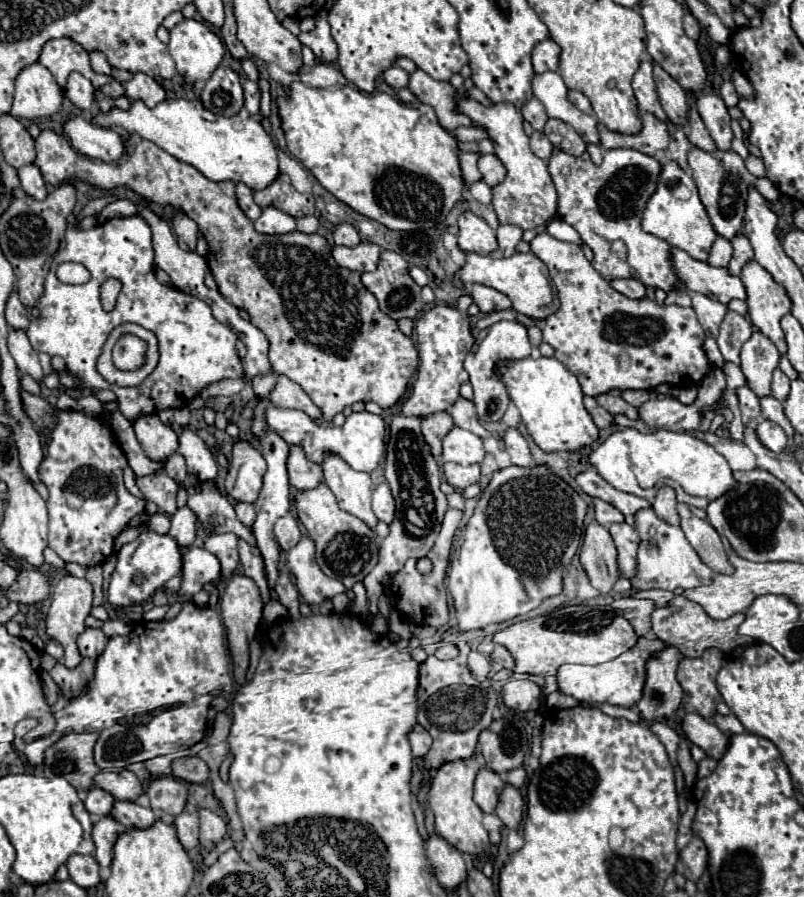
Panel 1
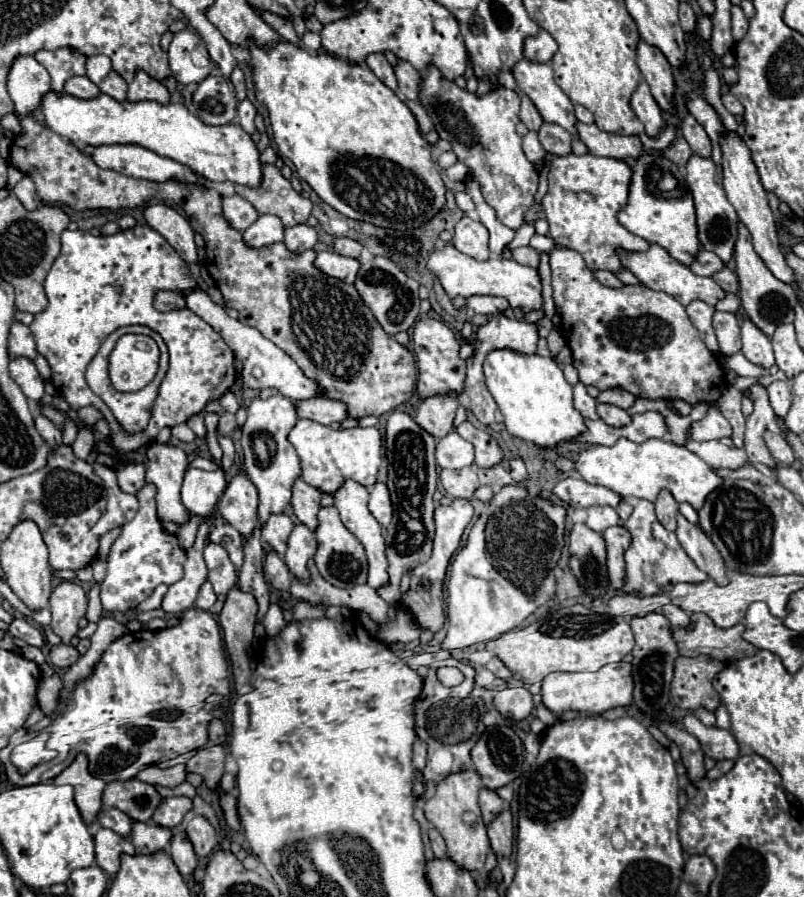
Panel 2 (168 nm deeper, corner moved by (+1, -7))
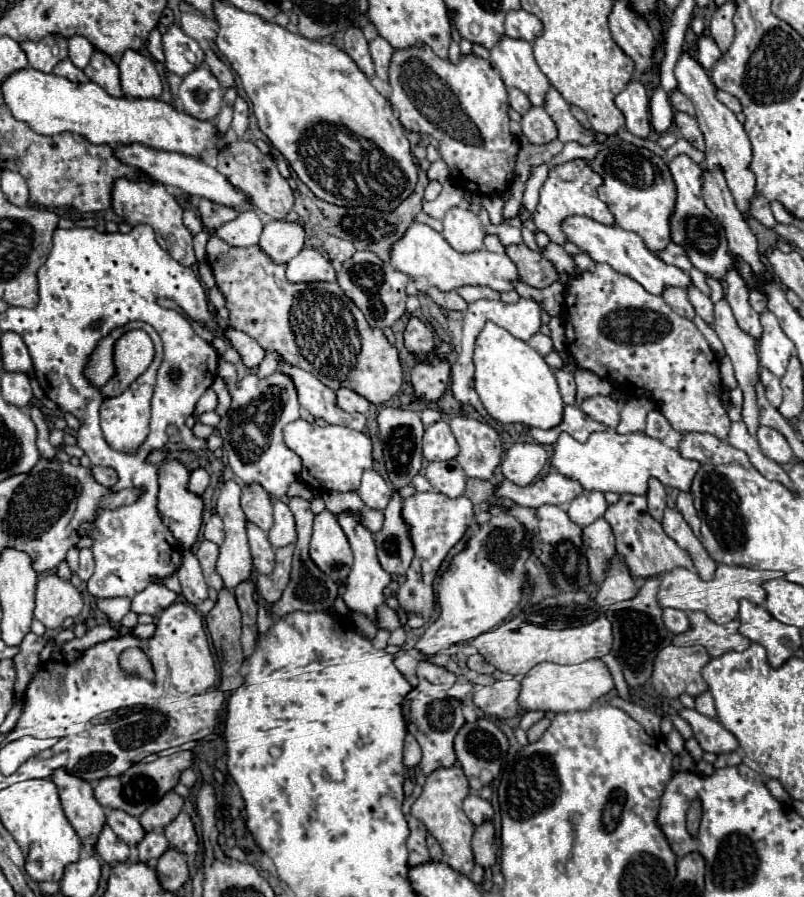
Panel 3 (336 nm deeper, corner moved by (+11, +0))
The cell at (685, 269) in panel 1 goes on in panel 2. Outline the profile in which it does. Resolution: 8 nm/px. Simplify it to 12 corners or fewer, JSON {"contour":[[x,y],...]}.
{"contour":[[659,245],[615,249],[641,285],[715,305],[725,293]]}

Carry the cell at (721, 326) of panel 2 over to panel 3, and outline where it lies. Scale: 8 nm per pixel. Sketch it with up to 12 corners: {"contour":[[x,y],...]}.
{"contour":[[695,286],[687,290],[695,312],[713,326],[715,304]]}

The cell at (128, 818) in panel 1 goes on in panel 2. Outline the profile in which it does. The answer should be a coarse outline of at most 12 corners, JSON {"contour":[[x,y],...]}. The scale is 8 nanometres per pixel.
{"contour":[[135,821],[137,853],[153,855],[169,847],[173,833]]}

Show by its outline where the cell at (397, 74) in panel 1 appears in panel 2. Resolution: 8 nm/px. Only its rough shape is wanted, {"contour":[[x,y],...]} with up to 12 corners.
{"contour":[[371,53],[367,67],[393,91],[397,79],[383,53]]}

